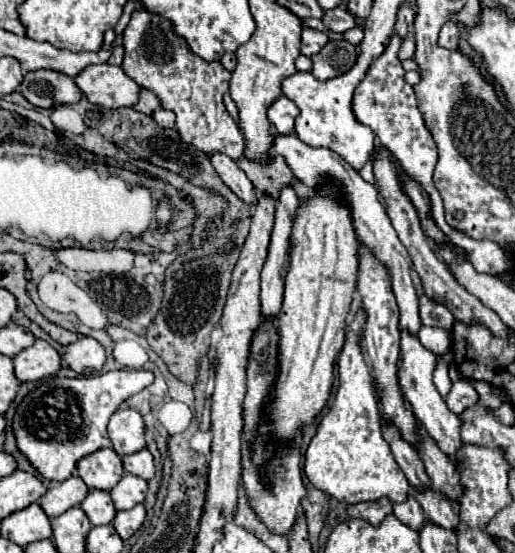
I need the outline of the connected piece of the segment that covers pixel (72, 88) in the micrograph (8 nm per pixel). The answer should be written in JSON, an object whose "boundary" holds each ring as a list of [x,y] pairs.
{"boundary":[[[50,69],[26,73],[20,85],[20,93],[32,105],[42,109],[52,109],[56,105],[70,105],[82,99],[82,91],[78,89],[78,85],[74,85],[72,77]]]}

